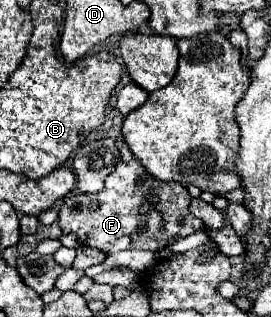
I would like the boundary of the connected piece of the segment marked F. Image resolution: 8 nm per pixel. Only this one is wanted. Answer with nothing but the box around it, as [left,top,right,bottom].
[58,159,204,253]

